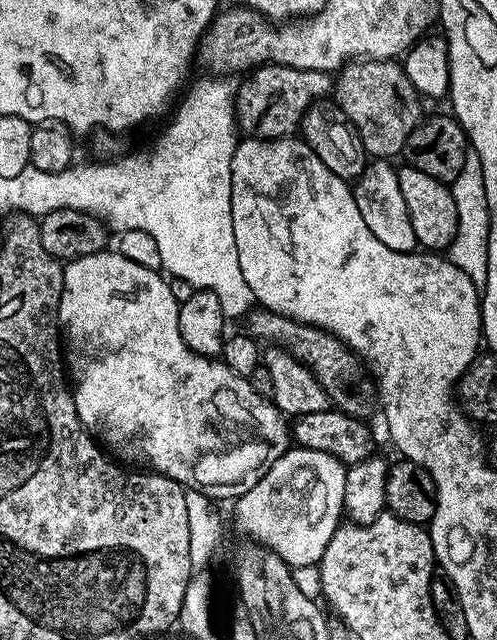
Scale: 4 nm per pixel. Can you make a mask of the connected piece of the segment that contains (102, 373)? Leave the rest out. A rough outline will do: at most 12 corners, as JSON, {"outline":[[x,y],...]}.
{"outline":[[69,260],[76,413],[209,499],[290,450],[267,396],[180,333],[158,271]]}

